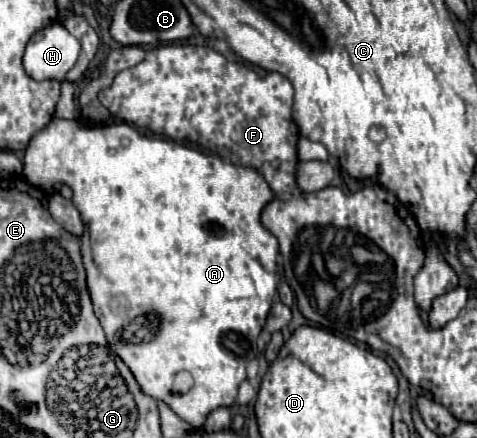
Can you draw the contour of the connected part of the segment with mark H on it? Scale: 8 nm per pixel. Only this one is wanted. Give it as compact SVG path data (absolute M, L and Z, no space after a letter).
M60 23L36 31L24 51L24 71L34 81L62 81L74 67L80 53L80 43Z

